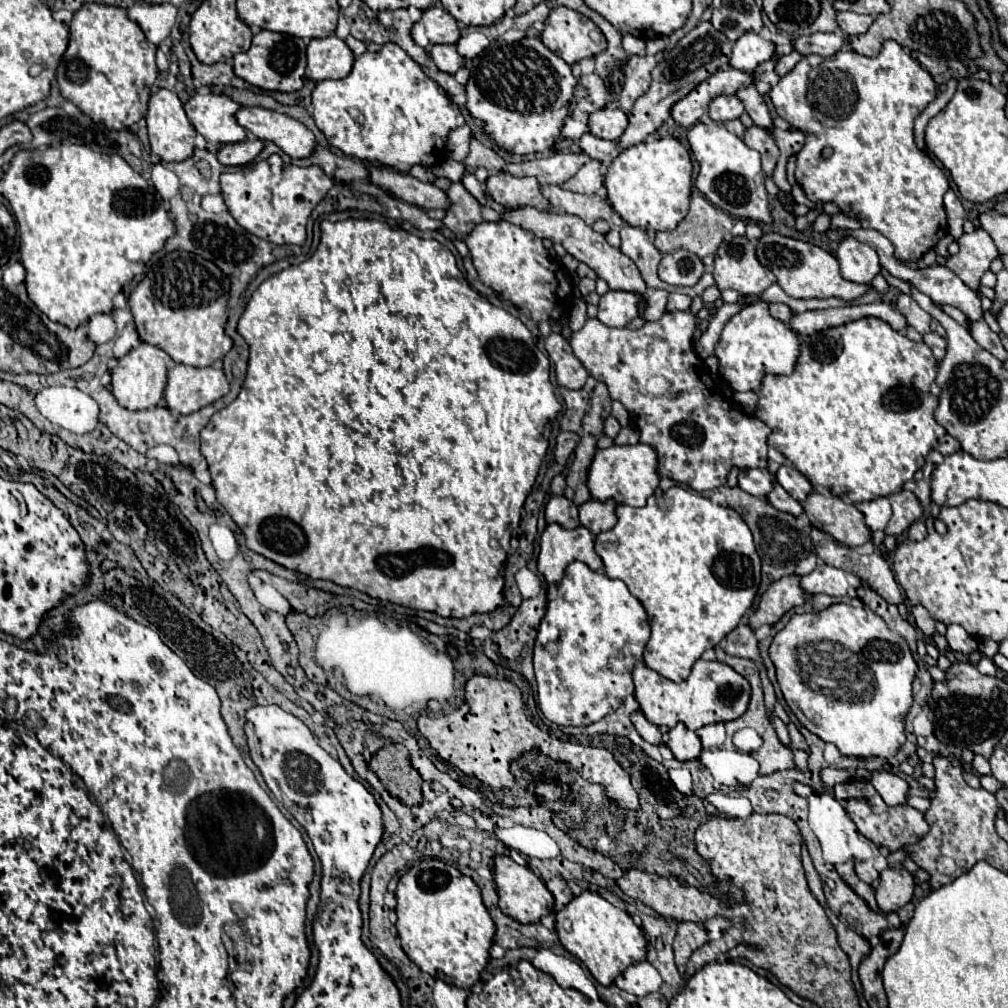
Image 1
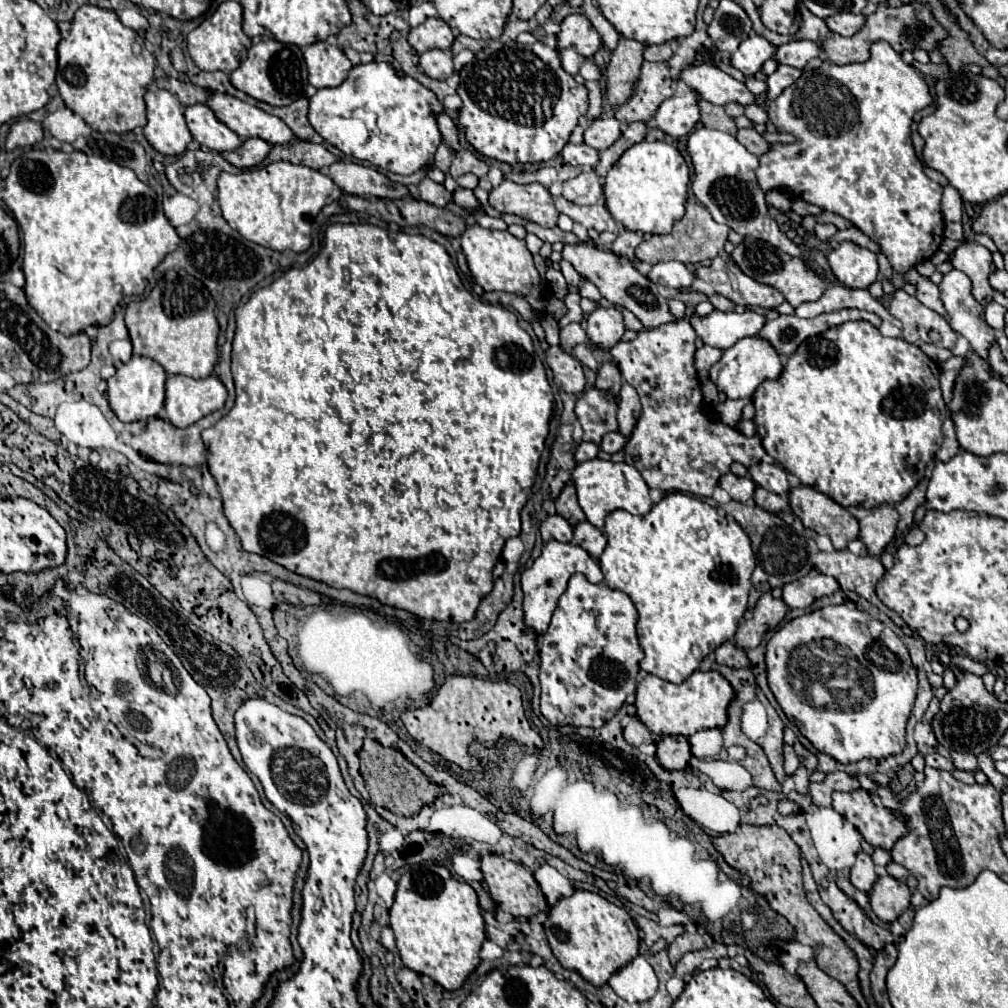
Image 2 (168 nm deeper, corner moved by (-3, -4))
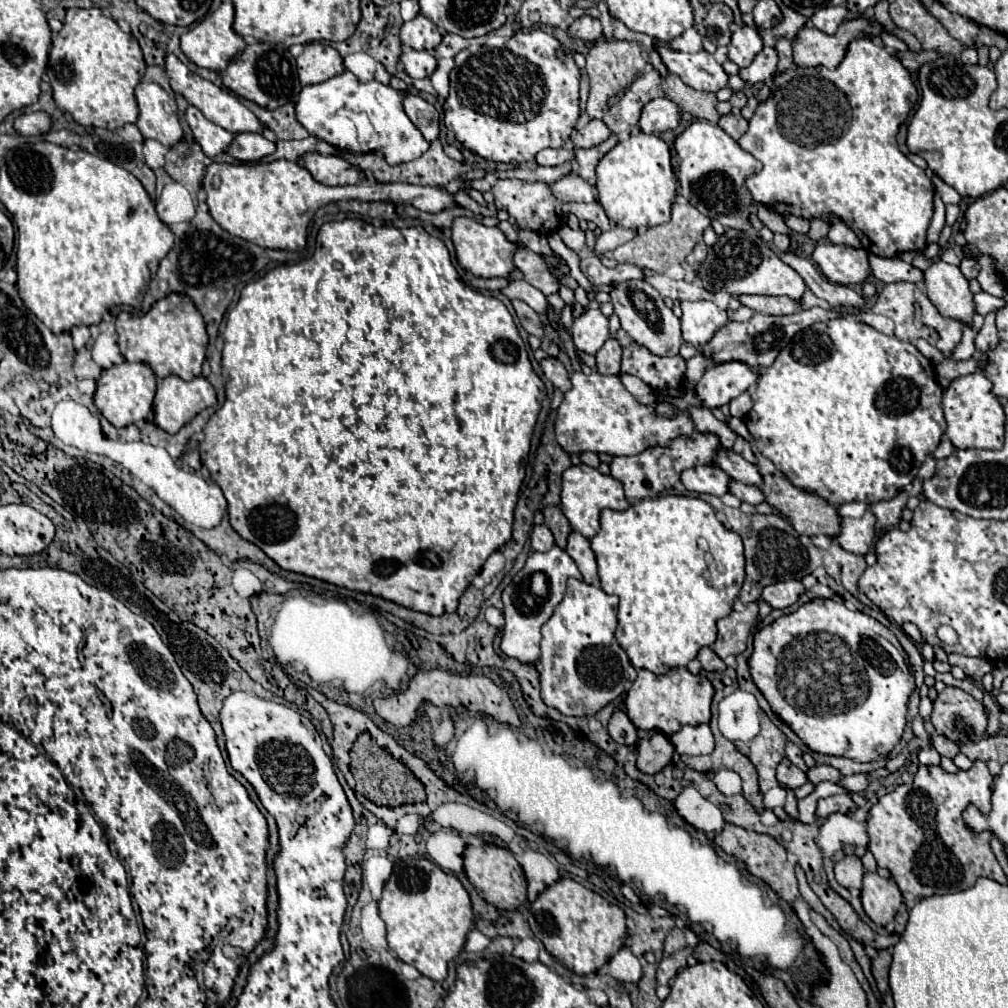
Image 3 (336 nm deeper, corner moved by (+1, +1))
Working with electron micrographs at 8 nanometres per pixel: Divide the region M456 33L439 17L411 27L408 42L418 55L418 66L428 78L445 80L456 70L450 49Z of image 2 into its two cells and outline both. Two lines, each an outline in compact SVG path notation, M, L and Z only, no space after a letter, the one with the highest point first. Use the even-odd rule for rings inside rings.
M439 17L427 18L420 26L411 27L408 42L417 55L426 50L450 50L456 33Z
M426 50L418 55L418 66L428 78L445 80L456 71L453 57L450 50Z

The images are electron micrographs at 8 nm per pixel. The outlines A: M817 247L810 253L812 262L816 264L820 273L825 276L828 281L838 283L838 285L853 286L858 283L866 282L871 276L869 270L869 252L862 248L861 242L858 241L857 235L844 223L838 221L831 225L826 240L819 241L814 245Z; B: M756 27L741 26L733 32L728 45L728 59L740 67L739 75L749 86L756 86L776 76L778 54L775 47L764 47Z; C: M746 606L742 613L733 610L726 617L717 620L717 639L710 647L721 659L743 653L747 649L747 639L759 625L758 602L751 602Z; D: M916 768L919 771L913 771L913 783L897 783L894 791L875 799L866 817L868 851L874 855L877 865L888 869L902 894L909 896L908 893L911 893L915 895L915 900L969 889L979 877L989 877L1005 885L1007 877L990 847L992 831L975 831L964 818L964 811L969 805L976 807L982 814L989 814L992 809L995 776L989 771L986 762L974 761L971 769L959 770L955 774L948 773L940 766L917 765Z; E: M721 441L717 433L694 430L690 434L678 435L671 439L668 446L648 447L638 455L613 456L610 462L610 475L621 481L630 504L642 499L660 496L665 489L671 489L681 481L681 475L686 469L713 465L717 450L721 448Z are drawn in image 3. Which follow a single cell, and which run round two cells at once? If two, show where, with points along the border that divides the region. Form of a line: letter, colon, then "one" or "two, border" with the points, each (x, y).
A: two, border (825, 240), (836, 244), (849, 244), (861, 248)
B: two, border (763, 46), (747, 66), (740, 68)
C: one
D: one
E: one

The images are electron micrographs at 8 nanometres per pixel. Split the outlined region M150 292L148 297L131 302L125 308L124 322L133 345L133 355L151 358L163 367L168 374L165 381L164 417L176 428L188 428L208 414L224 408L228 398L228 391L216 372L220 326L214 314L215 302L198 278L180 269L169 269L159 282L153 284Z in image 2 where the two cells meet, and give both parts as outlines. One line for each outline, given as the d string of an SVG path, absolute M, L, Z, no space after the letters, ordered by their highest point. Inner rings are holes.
M169 269L159 282L153 284L150 292L148 297L131 302L125 308L124 322L133 345L133 355L155 360L168 375L184 375L201 379L216 372L219 358L217 336L219 336L220 326L214 314L213 297L201 281L187 274L185 270Z
M217 372L210 374L207 378L190 378L184 375L168 375L165 381L165 403L164 417L176 428L188 428L201 418L221 410L228 398L228 391Z

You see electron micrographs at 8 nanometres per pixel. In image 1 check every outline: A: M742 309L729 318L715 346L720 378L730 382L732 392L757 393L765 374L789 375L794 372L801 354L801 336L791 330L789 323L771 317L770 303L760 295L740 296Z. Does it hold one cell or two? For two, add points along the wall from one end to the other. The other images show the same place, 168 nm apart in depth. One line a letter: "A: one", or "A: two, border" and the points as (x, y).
A: one

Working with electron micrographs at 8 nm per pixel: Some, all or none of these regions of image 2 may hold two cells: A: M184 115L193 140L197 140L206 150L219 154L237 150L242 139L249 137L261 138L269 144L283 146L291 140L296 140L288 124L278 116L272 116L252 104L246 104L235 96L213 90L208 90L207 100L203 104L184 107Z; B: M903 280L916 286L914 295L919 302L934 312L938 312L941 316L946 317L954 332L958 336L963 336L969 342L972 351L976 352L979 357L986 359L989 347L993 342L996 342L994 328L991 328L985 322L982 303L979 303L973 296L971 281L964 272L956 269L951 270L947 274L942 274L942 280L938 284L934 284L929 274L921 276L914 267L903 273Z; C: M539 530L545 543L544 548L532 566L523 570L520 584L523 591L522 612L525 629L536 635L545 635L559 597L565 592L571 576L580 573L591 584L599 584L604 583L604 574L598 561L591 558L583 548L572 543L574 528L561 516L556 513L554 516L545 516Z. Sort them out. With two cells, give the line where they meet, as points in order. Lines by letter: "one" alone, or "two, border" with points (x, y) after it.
A: two, border (203, 103), (220, 121), (242, 138)
B: two, border (938, 284), (938, 298), (942, 303), (946, 316)
C: two, border (545, 543), (550, 539), (571, 543)

